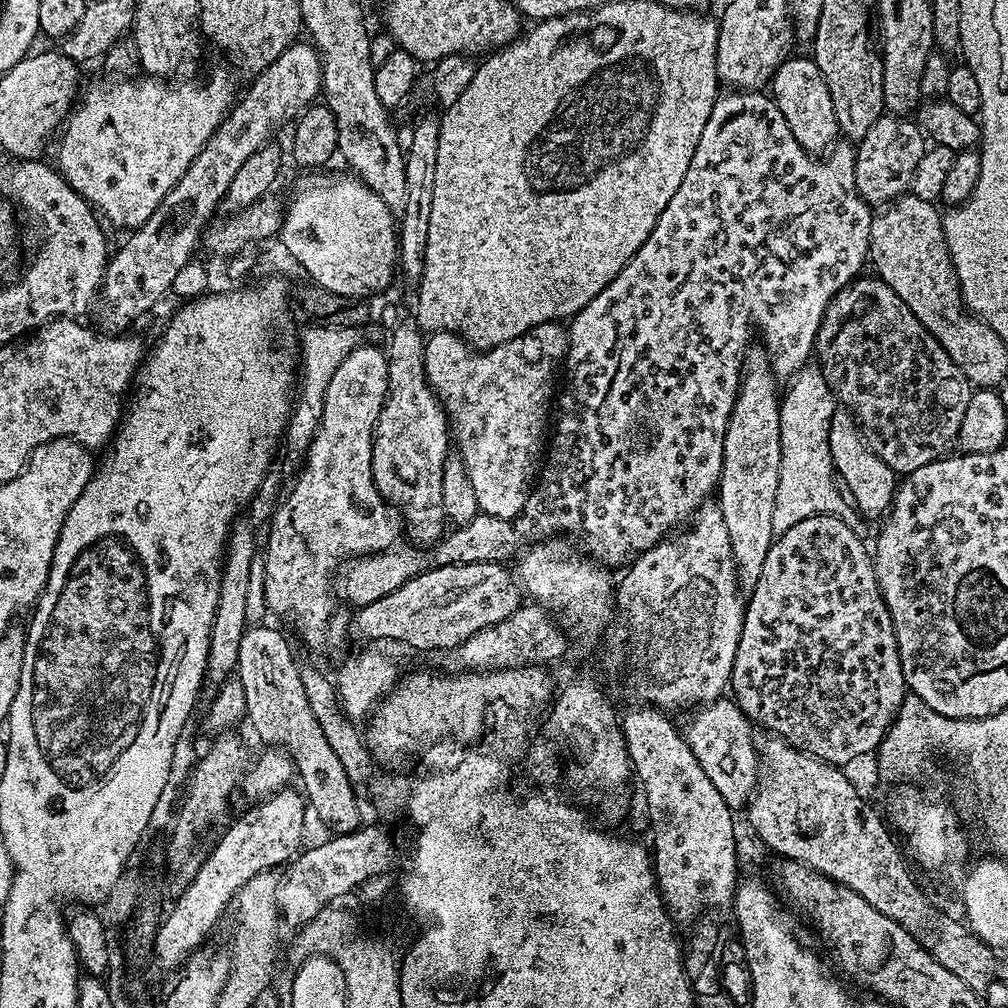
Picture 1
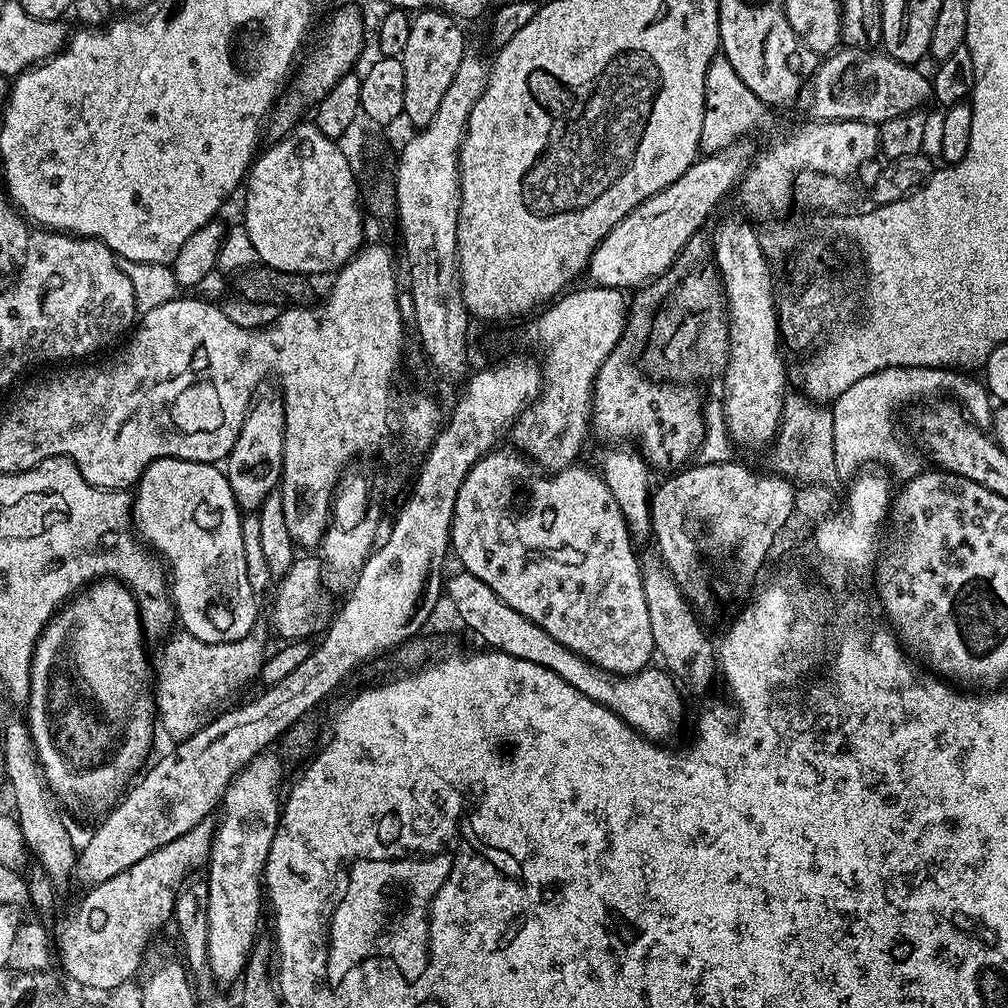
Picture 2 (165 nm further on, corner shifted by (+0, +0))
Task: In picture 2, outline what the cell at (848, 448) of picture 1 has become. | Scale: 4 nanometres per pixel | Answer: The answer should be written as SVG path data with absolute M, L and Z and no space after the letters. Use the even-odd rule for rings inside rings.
M885 367L880 368L874 374L867 375L865 378L860 378L854 385L844 387L840 394L831 405L833 420L834 420L834 463L839 479L848 480L855 477L861 464L870 464L872 462L884 462L889 468L889 473L893 479L898 479L898 482L904 483L912 480L920 472L925 471L926 462L921 456L914 456L913 452L904 448L903 444L896 438L894 434L894 418L893 414L896 406L908 404L912 400L918 400L926 396L948 396L956 399L964 409L968 418L979 425L986 428L992 422L992 409L994 402L991 392L987 385L981 380L972 377L968 372L963 372L957 369L934 368L934 367Z

